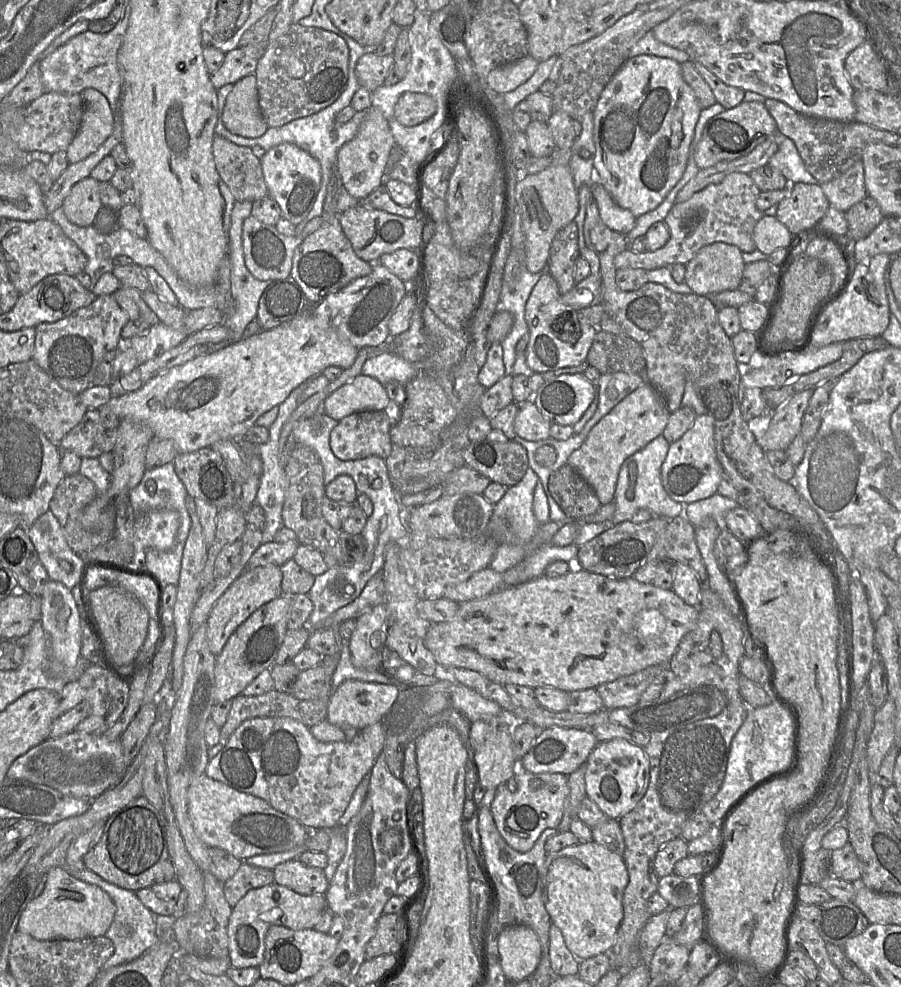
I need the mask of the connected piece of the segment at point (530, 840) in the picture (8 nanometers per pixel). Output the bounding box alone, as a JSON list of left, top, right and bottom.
[490,769,569,853]

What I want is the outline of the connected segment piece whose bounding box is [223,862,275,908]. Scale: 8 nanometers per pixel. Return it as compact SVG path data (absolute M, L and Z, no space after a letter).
M242 862L234 876L223 884L224 896L229 906L234 908L248 891L274 882L273 870Z

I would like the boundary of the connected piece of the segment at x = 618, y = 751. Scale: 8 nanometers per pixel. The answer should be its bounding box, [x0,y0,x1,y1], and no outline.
[586,738,650,819]

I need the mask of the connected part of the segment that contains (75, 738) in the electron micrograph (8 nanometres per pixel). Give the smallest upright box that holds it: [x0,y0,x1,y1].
[6,730,127,801]

